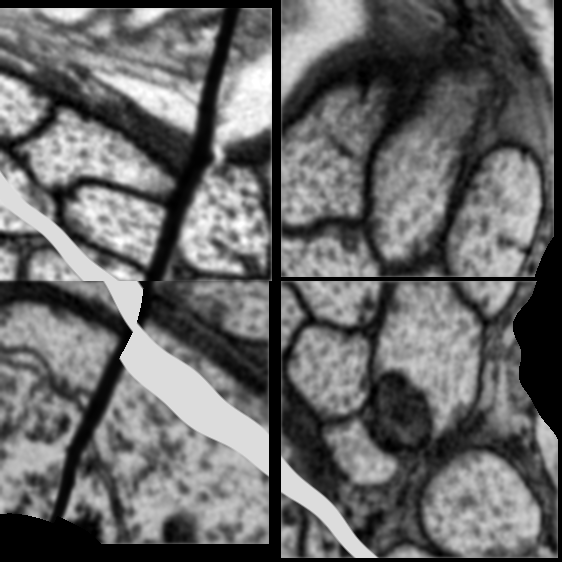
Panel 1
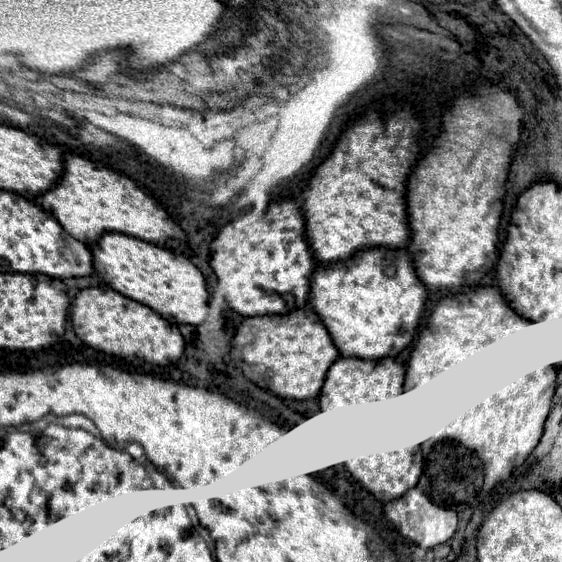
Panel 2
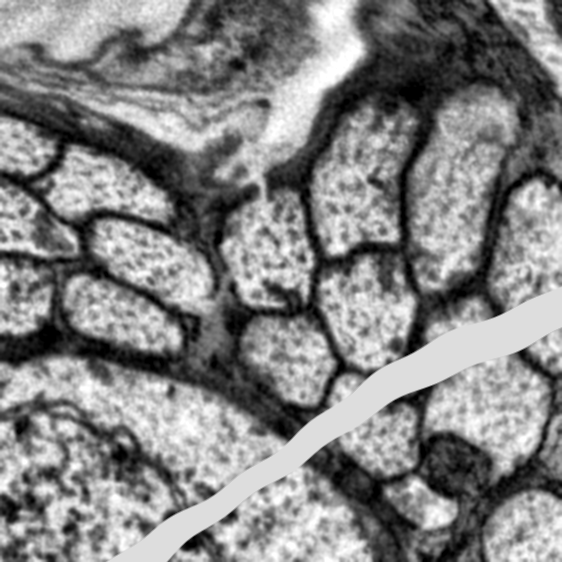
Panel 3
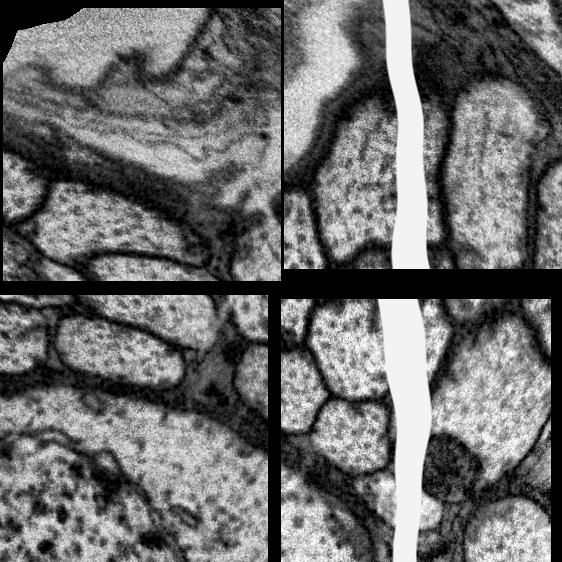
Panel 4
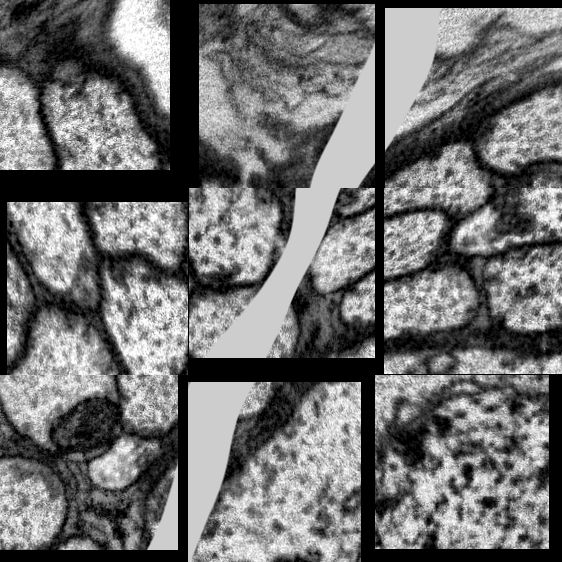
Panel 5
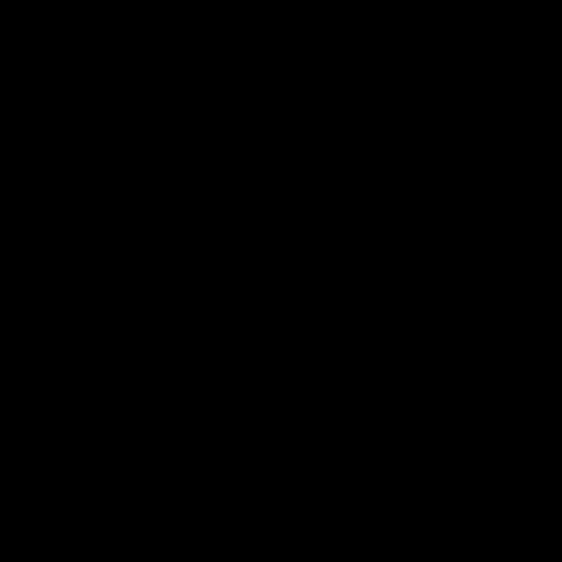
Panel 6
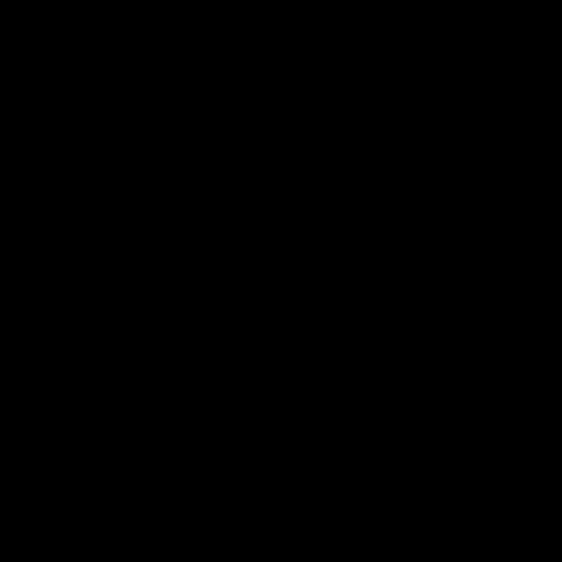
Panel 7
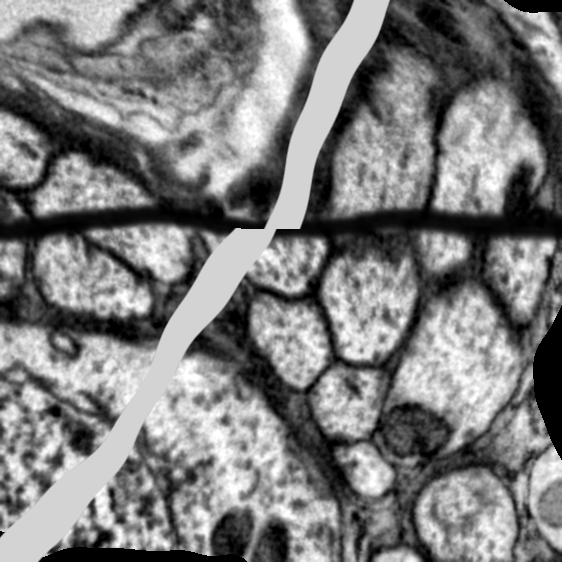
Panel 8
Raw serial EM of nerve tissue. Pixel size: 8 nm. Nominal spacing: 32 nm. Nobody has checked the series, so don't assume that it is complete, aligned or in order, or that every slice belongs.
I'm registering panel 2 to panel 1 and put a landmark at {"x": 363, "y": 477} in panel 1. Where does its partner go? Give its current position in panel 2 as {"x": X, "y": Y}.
{"x": 431, "y": 538}

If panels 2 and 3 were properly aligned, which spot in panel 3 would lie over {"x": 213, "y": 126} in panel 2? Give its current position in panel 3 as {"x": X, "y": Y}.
{"x": 200, "y": 108}

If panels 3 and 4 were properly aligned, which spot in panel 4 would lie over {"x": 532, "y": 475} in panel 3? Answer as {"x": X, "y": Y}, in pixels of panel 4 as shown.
{"x": 515, "y": 483}

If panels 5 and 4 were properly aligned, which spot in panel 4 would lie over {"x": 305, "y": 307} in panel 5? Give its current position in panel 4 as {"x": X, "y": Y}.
{"x": 227, "y": 359}

